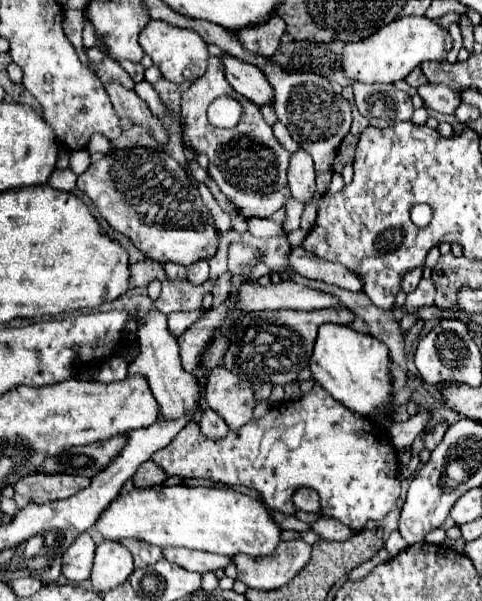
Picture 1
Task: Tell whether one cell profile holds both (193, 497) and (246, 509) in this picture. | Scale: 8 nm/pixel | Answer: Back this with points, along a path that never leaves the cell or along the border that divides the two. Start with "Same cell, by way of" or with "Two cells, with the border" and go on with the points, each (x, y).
Same cell, by way of (237, 513)

